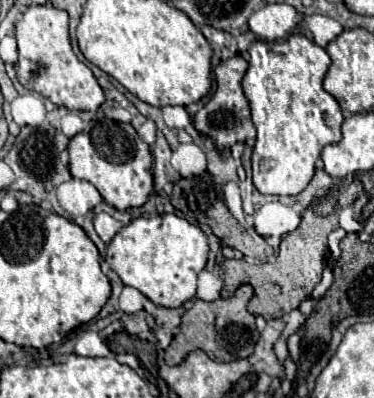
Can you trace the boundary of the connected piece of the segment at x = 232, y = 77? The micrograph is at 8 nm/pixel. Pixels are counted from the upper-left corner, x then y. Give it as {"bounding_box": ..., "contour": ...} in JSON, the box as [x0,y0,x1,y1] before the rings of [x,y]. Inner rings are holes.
{"bounding_box":[193,55,255,151],"contour":[[[237,55],[233,59],[221,61],[215,67],[215,79],[217,79],[217,91],[213,93],[211,101],[203,105],[203,109],[197,111],[193,125],[195,129],[205,135],[205,137],[215,137],[219,149],[227,151],[233,143],[237,141],[247,141],[249,137],[255,137],[255,127],[251,123],[251,111],[249,111],[249,101],[241,91],[241,79],[247,71],[247,61]]]}

